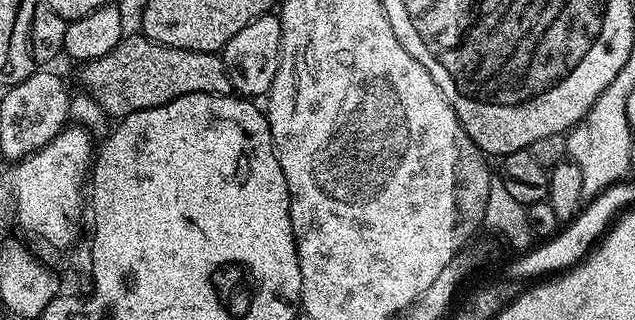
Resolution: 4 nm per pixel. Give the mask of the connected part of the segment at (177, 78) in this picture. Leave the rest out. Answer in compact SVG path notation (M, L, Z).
M142 33L125 34L106 57L91 59L83 64L80 70L80 83L85 92L103 109L105 116L123 117L130 113L138 113L142 109L154 109L158 105L166 105L172 99L177 99L190 93L210 93L211 95L227 95L232 91L230 77L224 68L224 60L215 51L191 51L190 49L174 49L152 39Z

